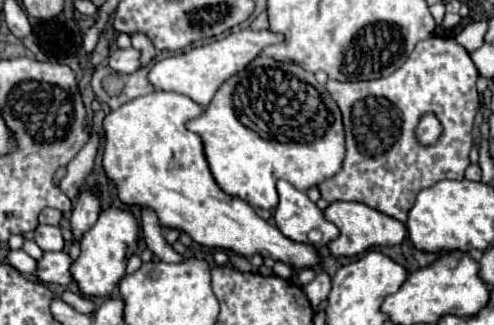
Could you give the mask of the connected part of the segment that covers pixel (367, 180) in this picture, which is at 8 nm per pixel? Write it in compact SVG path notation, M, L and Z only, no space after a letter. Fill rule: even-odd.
M430 37L416 45L406 63L394 71L390 77L374 79L374 81L334 81L328 79L326 89L332 99L338 103L344 129L346 129L346 159L340 173L332 179L326 179L318 185L322 199L328 203L334 201L360 201L372 209L384 211L386 215L406 221L410 207L418 191L432 187L442 179L464 179L464 171L470 165L470 147L472 147L472 127L478 111L478 91L476 91L478 69L470 59L470 53L454 39L454 37ZM434 113L442 123L442 135L434 145L422 145L416 137L416 127L422 115Z

